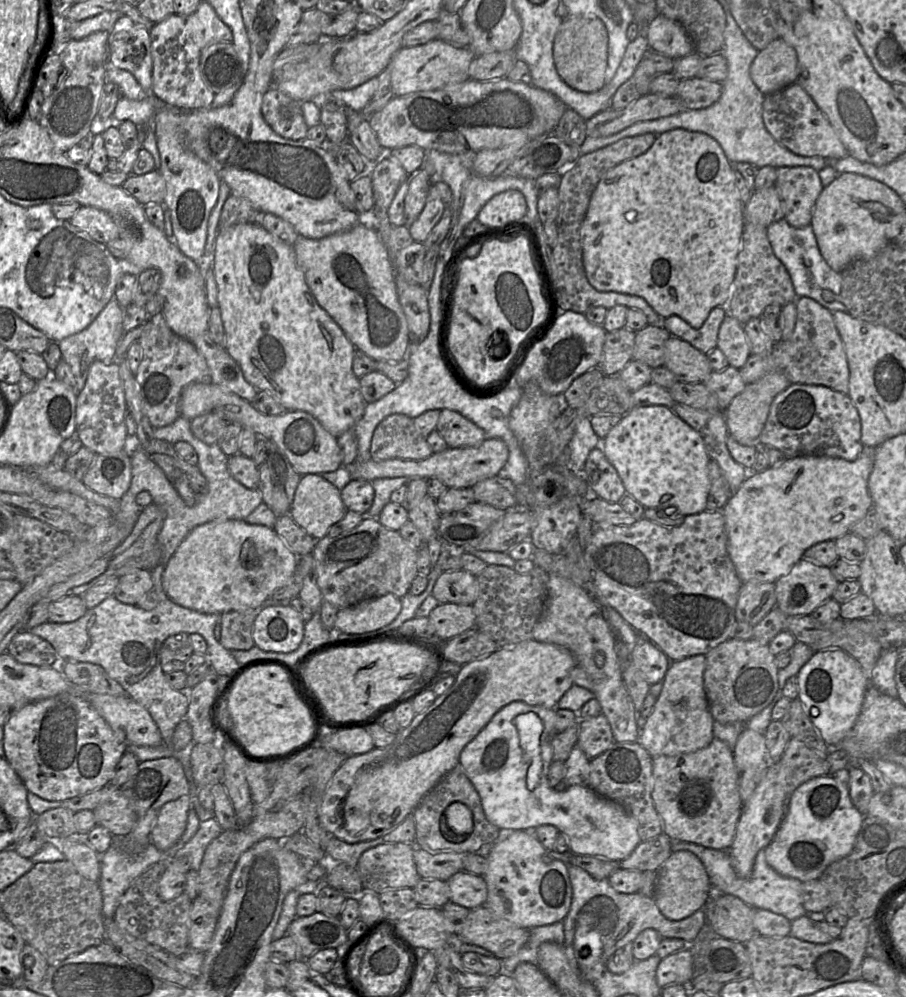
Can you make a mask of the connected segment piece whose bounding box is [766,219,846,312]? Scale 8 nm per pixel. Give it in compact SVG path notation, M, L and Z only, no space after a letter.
M785 219L773 222L766 228L767 238L775 256L787 269L798 297L809 297L832 312L846 311L840 301L842 275L829 267L822 257L811 226L795 228Z

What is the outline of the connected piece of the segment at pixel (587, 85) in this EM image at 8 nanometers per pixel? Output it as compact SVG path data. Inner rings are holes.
M597 17L565 19L554 39L553 58L558 74L571 88L596 92L606 85L608 31Z

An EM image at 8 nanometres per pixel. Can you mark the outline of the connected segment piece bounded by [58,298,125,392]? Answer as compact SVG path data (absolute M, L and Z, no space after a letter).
M112 298L87 328L58 342L61 360L69 364L74 375L76 392L84 388L90 366L95 360L100 360L105 364L114 363L116 346L124 333L122 329L124 310L117 300Z

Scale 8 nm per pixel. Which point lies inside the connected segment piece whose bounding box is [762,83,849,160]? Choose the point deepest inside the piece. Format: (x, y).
(790, 115)

